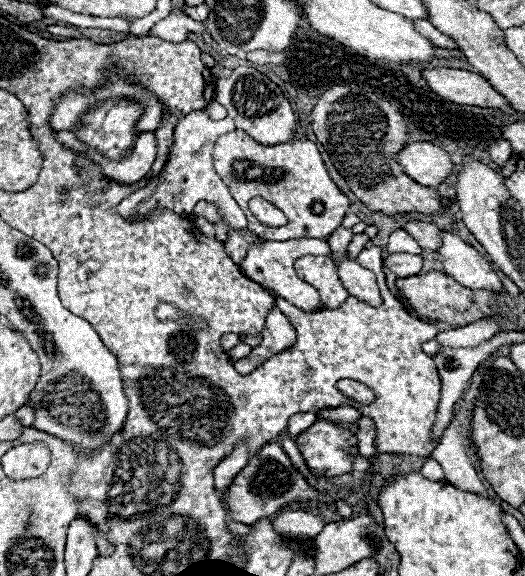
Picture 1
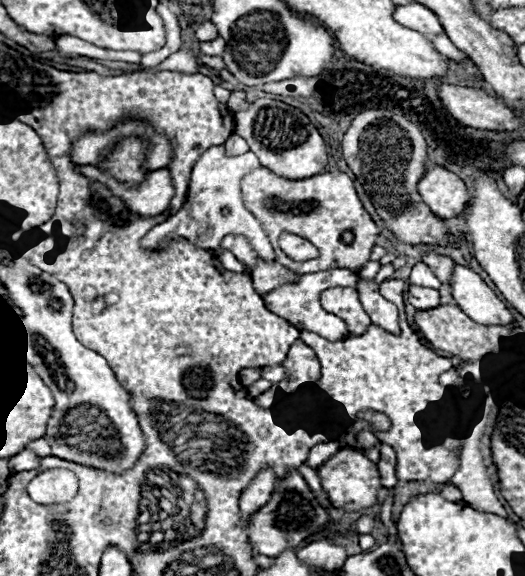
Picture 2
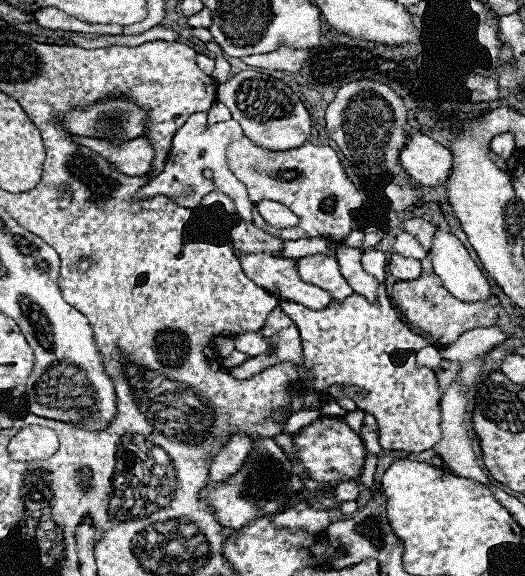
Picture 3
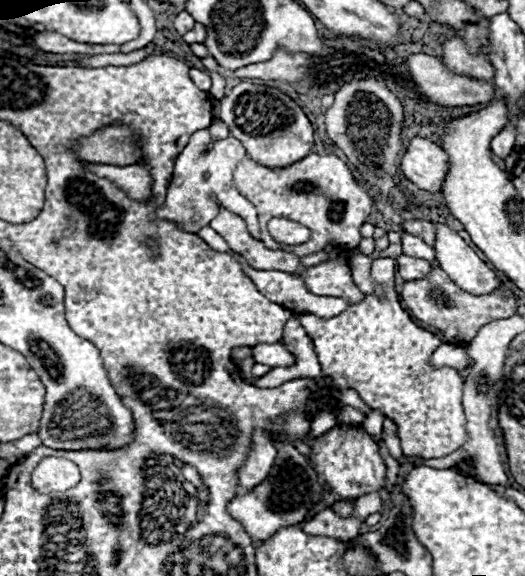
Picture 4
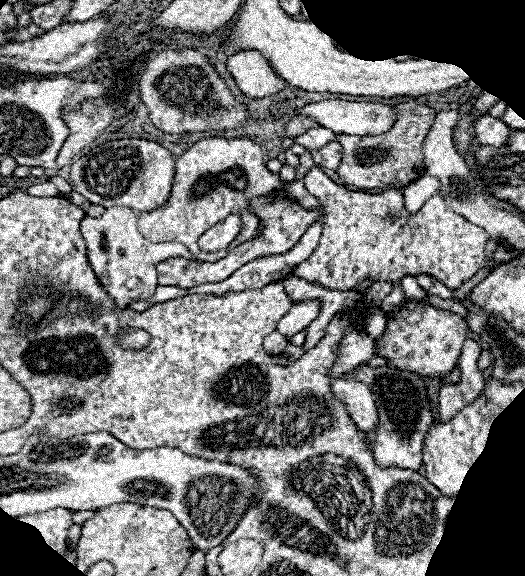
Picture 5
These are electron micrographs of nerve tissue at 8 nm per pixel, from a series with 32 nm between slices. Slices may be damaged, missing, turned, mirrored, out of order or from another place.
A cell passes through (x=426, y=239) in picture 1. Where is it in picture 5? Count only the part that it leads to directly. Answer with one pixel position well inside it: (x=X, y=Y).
(x=300, y=124)

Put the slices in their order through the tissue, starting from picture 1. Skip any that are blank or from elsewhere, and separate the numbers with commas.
1, 2, 3, 4, 5

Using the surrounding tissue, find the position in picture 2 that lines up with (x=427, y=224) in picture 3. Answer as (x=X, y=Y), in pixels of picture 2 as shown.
(x=442, y=255)

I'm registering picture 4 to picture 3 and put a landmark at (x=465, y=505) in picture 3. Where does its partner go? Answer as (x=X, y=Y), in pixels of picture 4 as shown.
(x=488, y=513)

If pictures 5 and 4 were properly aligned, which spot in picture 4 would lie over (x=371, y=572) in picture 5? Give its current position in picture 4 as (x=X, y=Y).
(x=138, y=575)

